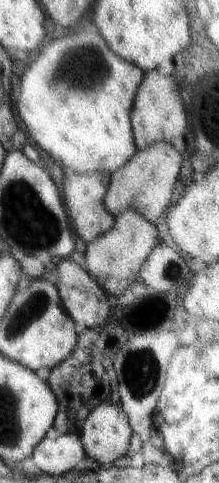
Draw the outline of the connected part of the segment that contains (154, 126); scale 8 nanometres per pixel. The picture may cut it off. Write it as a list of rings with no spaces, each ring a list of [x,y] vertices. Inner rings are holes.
[[[157,70],[145,72],[143,81],[136,91],[130,114],[136,149],[147,149],[149,145],[155,145],[159,141],[167,141],[181,153],[181,156],[187,151],[187,141],[185,141],[187,115],[183,109],[179,89],[169,75],[165,77],[165,74]]]

